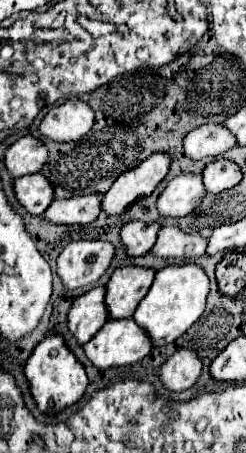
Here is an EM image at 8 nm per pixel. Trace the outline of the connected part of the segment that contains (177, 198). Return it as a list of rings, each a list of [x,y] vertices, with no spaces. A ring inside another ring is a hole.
[[[178,175],[174,177],[166,189],[158,197],[158,213],[162,217],[186,217],[190,215],[204,199],[206,189],[202,183],[202,175]]]

